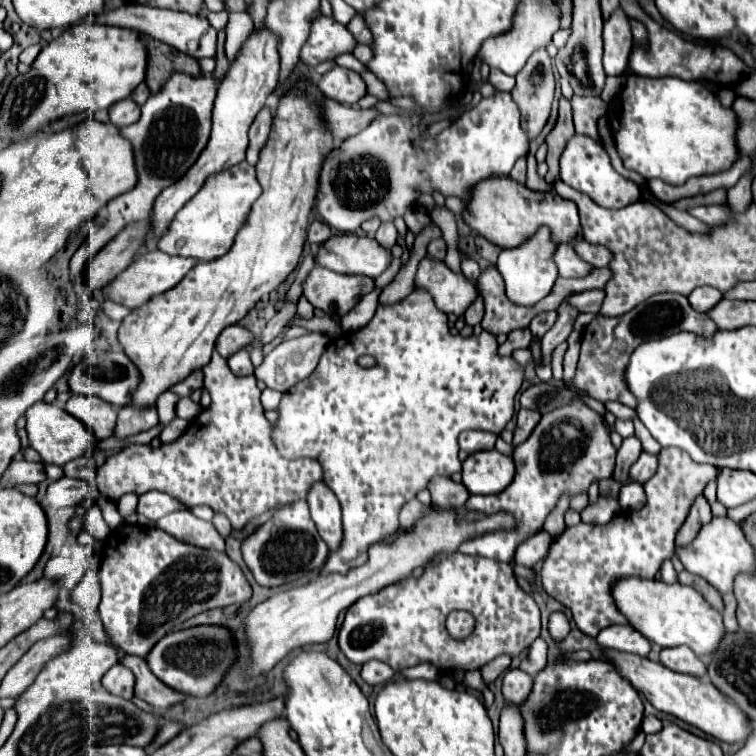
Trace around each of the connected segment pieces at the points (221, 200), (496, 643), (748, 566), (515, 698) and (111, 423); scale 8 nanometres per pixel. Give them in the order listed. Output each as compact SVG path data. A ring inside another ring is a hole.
M245 160L237 166L231 166L227 172L219 172L219 176L211 176L201 192L191 198L189 204L175 216L167 234L157 242L157 248L167 254L191 256L197 260L215 260L229 252L237 232L245 226L253 202L259 198L261 186L255 176L255 166Z
M451 554L435 568L427 568L419 578L407 576L375 594L359 598L345 612L345 620L339 630L339 648L347 656L347 660L355 664L365 664L367 660L377 658L399 672L421 662L431 662L439 670L443 670L443 674L451 674L457 668L481 668L503 652L511 656L519 654L527 648L527 644L531 644L531 640L539 636L539 628L539 608L535 600L529 594L525 594L523 588L515 582L509 564L483 560L479 556ZM453 610L467 610L475 616L475 630L465 640L453 640L445 630L445 618Z
M713 518L699 530L699 536L691 542L691 546L679 550L679 558L691 574L705 578L715 590L727 594L733 590L733 580L737 574L755 574L755 550L745 540L741 522L731 518Z
M515 668L515 670L507 670L503 674L501 692L507 702L521 704L525 700L525 696L531 692L531 688L533 688L533 678L529 674L525 674L523 670Z
M73 394L65 408L71 416L79 418L87 428L95 432L99 440L105 440L115 434L117 410L99 396L79 396Z

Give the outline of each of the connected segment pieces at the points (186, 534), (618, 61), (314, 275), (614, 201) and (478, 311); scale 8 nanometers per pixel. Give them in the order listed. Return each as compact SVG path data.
M189 510L175 512L175 528L163 528L163 530L181 542L187 542L187 544L203 549L213 548L213 550L225 552L225 540L219 536L213 522L199 520Z
M619 6L615 12L605 20L603 28L603 68L607 76L621 76L627 70L629 52L633 48L633 34L629 16Z
M315 266L303 280L303 296L315 306L325 310L329 316L345 316L361 296L375 288L373 278L363 275L348 275Z
M575 134L563 154L561 154L561 160L559 160L559 166L561 166L561 180L565 184L569 184L571 188L587 194L591 200L595 200L595 204L603 206L603 208L625 208L627 204L633 204L641 198L641 190L639 186L633 182L633 180L627 180L623 178L621 174L617 174L611 166L611 160L607 156L607 152L603 150L603 146L599 144L599 140L587 136L587 134Z
M479 294L479 296L475 298L475 302L467 308L467 312L465 312L465 322L467 322L469 326L479 324L481 318L483 318L483 312L485 312L485 308L483 308L483 298L481 298L481 294Z

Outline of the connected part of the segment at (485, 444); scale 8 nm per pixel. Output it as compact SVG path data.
M471 430L471 432L463 432L459 436L459 446L473 454L473 452L479 452L479 450L493 450L495 448L495 440L497 436L491 434L491 432L479 432L479 430Z

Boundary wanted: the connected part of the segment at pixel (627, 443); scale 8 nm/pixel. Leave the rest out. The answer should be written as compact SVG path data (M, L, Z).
M637 436L625 438L621 448L617 450L617 466L615 466L613 478L625 482L627 480L627 468L641 456L641 452L643 452L643 446L641 446L641 440Z

